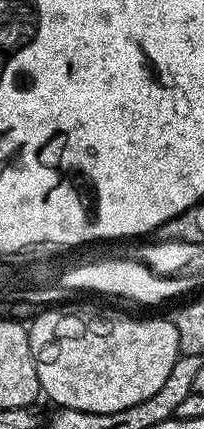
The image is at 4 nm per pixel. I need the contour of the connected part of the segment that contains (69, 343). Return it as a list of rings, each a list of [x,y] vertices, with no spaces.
[[[55,308],[52,312],[40,311],[30,321],[27,333],[42,395],[48,396],[59,408],[86,412],[125,410],[125,406],[145,402],[145,398],[161,390],[181,355],[175,321],[171,318],[138,320],[135,316],[118,316],[115,312],[98,312],[95,308]]]

